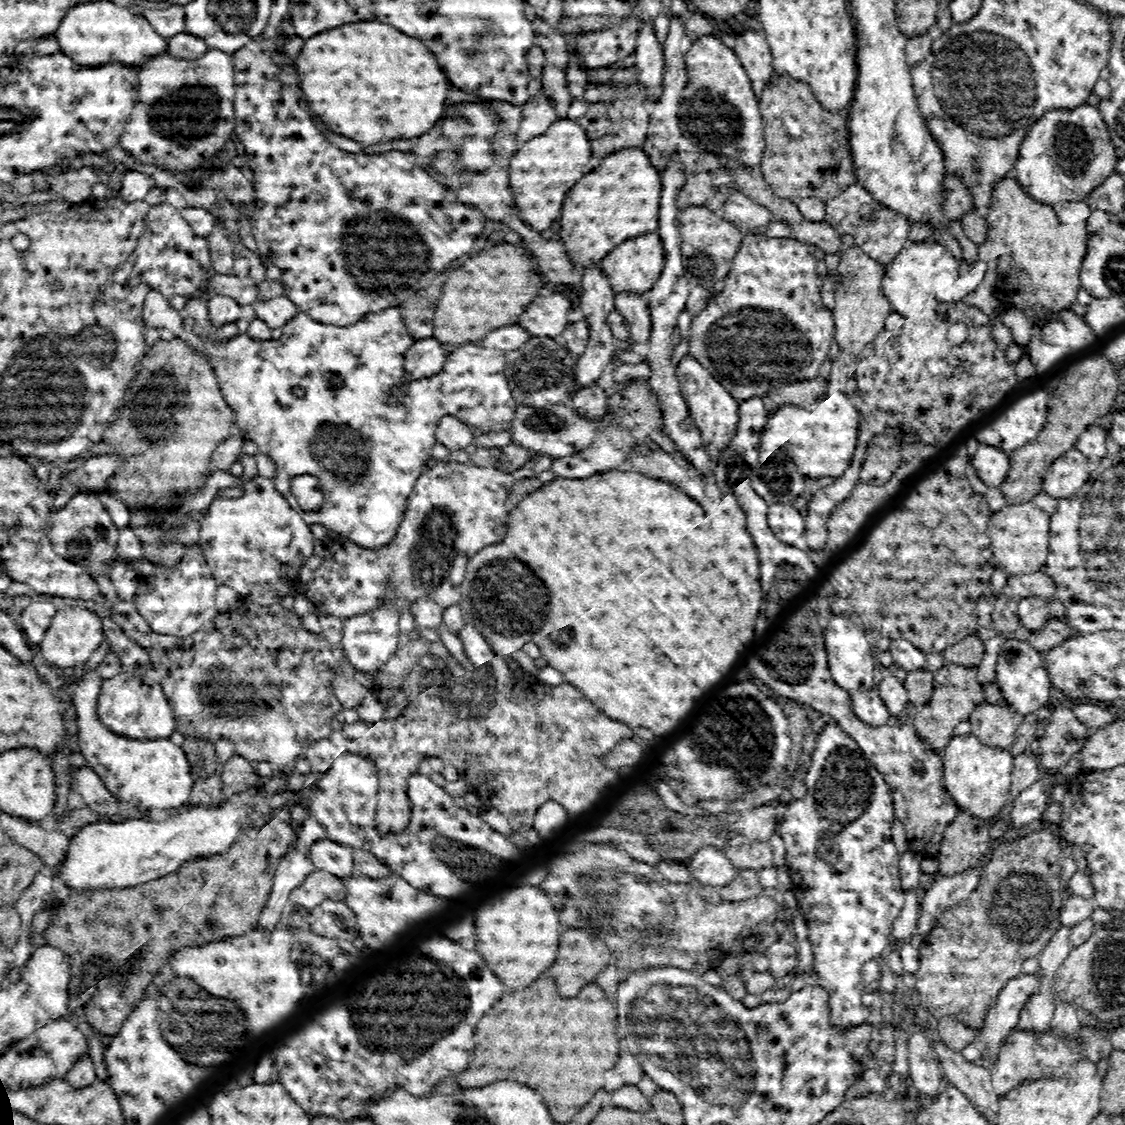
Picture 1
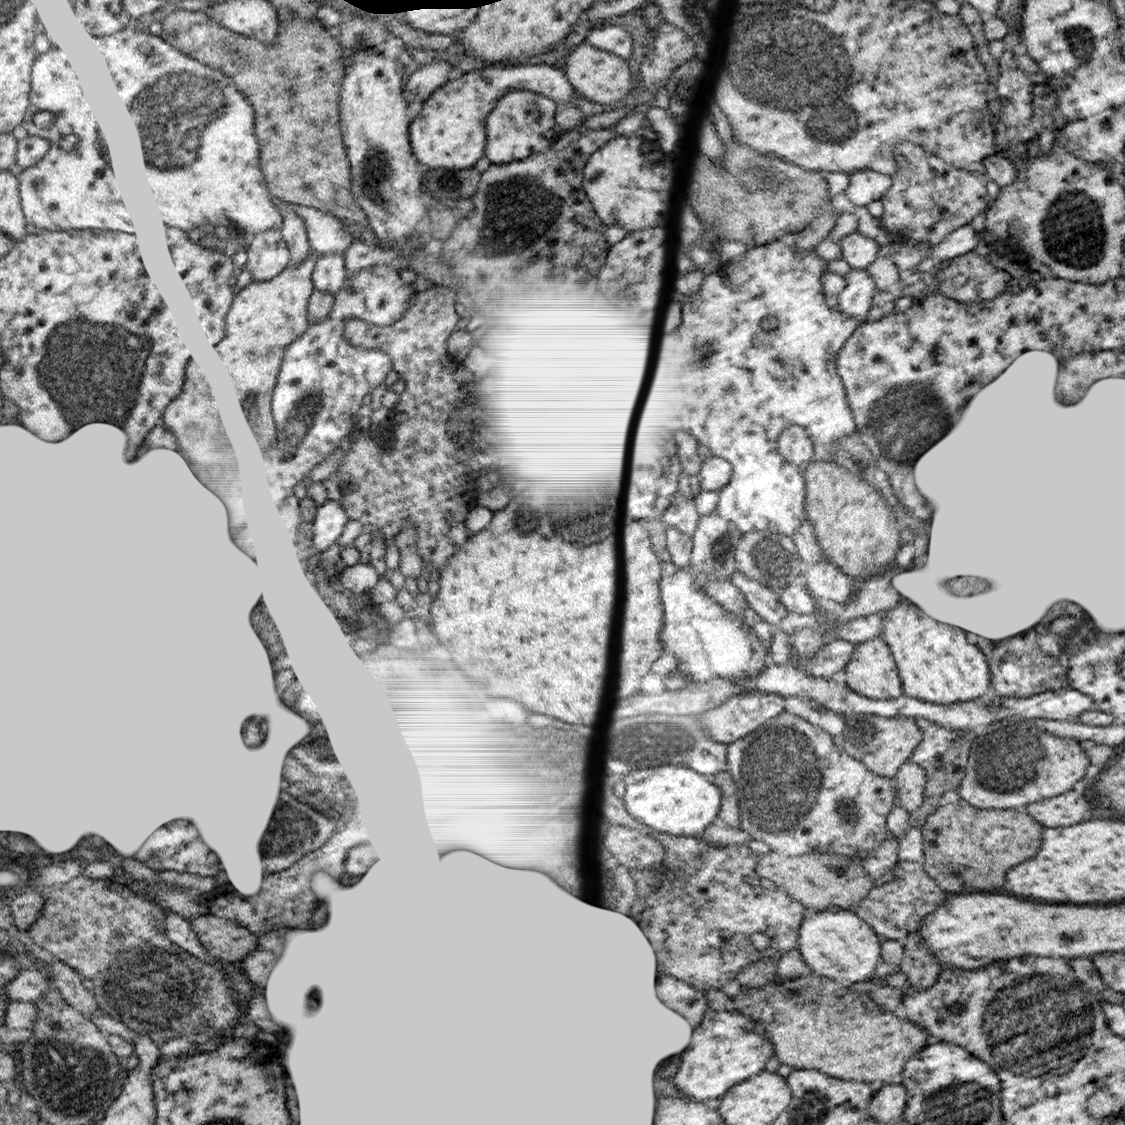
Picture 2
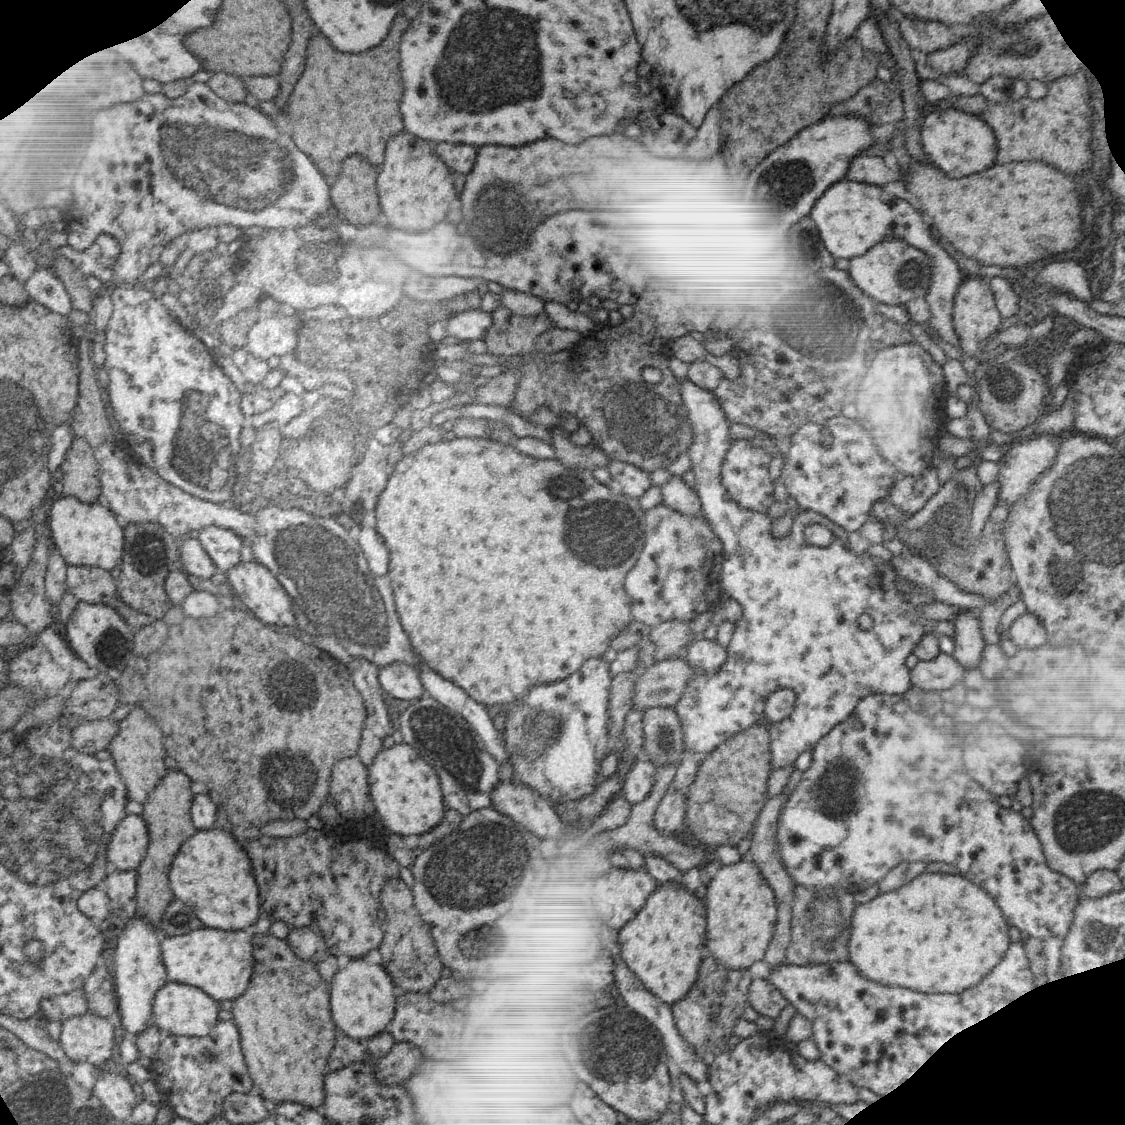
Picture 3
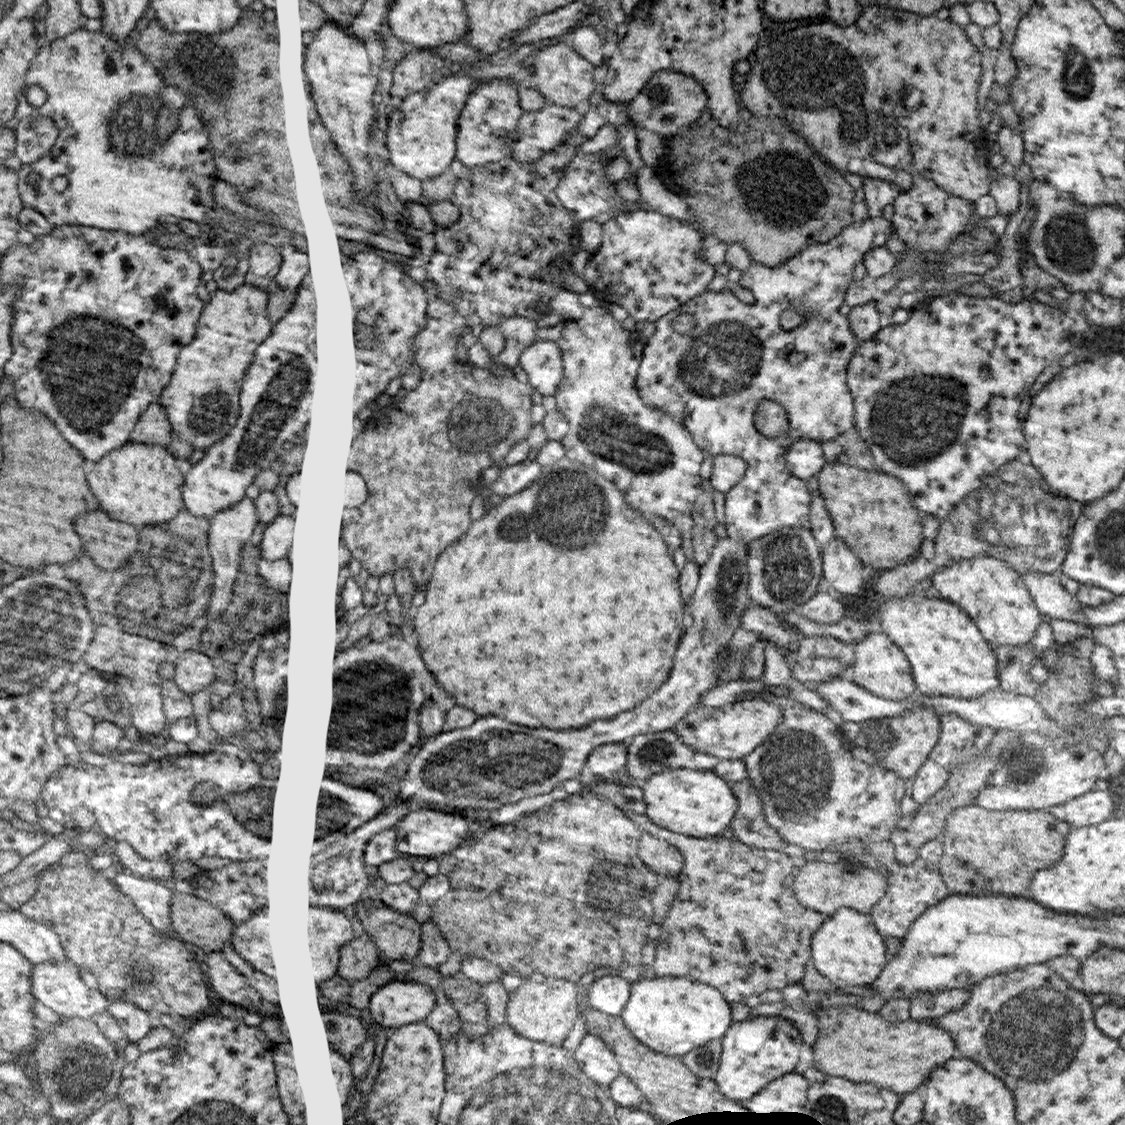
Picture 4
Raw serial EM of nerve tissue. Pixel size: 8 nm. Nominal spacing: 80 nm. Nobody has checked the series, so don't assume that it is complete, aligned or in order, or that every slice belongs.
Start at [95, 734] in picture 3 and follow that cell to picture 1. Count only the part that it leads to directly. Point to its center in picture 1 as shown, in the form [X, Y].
[1040, 583]

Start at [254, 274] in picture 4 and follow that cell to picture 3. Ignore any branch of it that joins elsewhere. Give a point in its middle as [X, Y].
[706, 144]

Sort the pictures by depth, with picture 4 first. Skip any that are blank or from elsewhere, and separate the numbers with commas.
4, 1, 2, 3

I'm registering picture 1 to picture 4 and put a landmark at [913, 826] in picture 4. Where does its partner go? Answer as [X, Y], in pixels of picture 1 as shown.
[787, 225]

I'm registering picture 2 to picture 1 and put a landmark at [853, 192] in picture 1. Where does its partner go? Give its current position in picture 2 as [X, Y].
[931, 887]

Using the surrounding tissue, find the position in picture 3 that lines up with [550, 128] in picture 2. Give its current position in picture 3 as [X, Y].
[904, 297]

